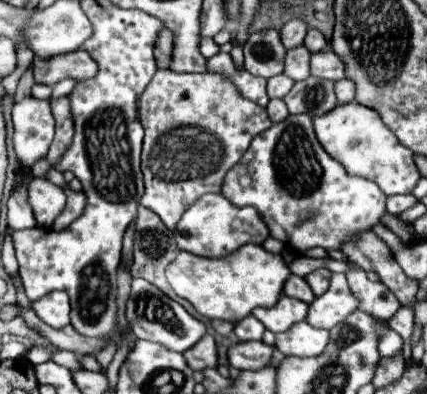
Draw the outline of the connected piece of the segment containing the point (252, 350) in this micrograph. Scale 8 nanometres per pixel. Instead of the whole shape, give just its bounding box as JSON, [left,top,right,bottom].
[228,342,272,370]

